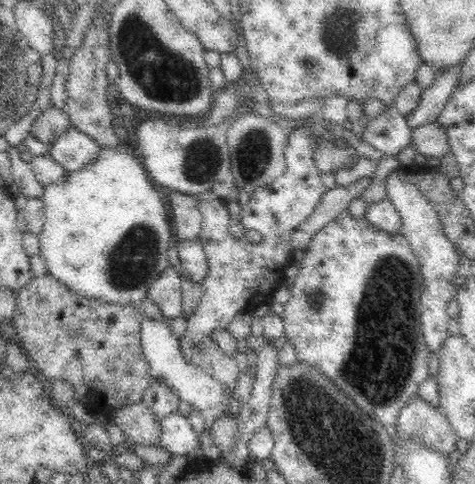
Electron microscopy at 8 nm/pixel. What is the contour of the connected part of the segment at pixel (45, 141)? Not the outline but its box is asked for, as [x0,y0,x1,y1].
[31,106,72,148]

